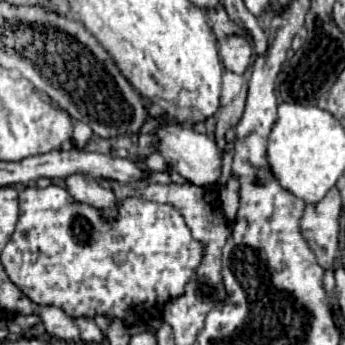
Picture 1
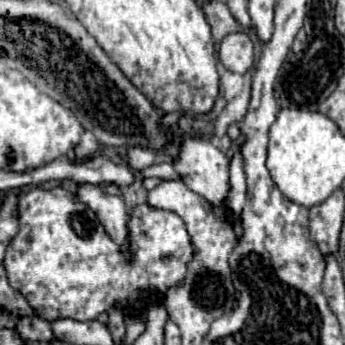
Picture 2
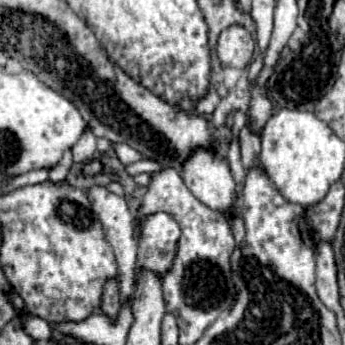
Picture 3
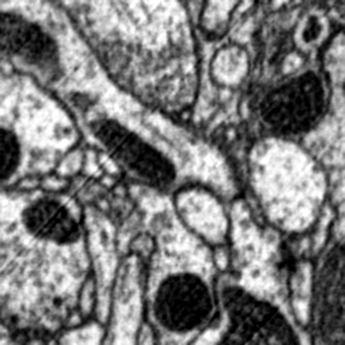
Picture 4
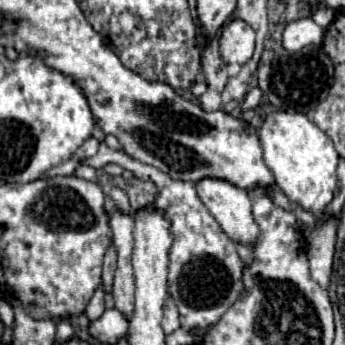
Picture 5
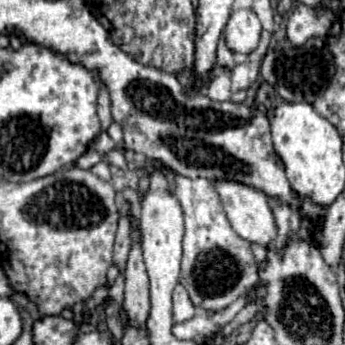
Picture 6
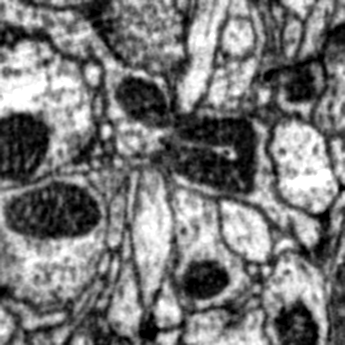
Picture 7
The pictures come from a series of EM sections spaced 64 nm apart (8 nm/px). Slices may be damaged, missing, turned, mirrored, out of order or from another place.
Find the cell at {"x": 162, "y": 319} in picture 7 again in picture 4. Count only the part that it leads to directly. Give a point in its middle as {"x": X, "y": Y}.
{"x": 147, "y": 339}

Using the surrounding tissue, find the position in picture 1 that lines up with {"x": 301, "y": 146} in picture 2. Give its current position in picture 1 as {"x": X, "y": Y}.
{"x": 298, "y": 144}

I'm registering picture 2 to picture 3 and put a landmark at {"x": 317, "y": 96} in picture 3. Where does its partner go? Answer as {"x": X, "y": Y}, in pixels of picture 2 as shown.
{"x": 319, "y": 98}

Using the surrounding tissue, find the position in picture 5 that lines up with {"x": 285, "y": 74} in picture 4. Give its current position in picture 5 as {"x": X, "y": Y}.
{"x": 291, "y": 49}

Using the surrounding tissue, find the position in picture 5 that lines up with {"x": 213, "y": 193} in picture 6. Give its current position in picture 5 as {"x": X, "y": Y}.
{"x": 204, "y": 201}

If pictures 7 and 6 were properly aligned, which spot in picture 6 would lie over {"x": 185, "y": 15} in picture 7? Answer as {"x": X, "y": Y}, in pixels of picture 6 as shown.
{"x": 189, "y": 8}

